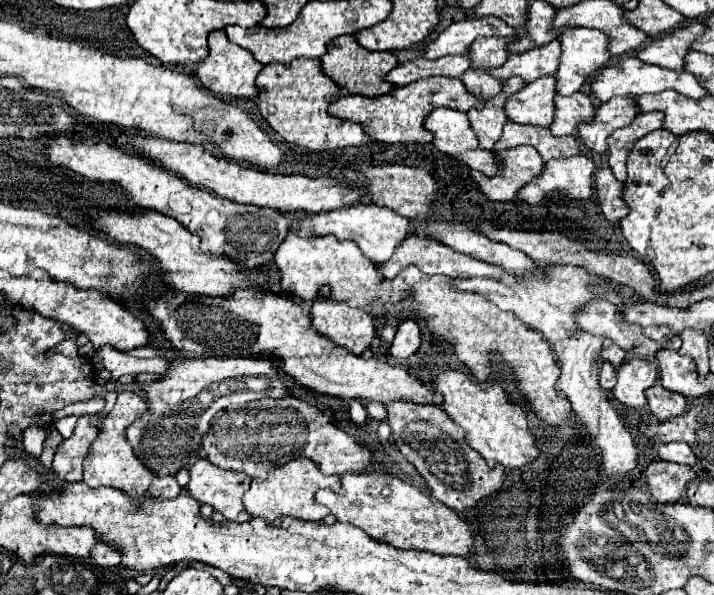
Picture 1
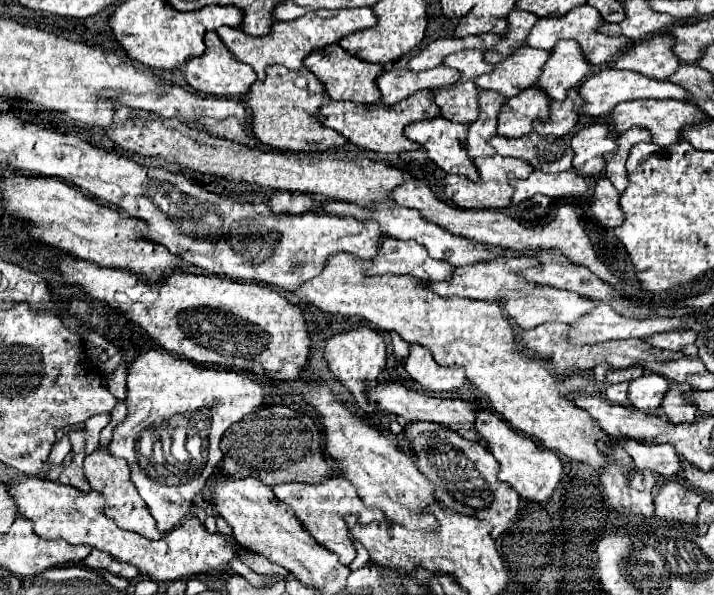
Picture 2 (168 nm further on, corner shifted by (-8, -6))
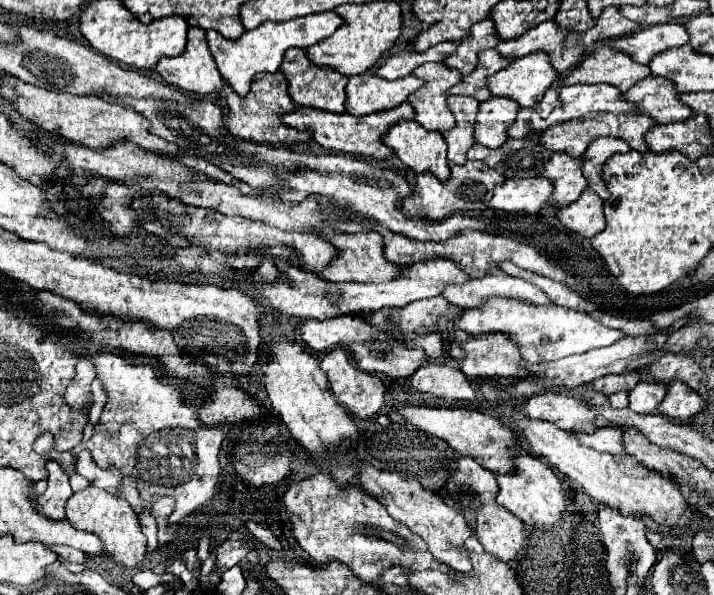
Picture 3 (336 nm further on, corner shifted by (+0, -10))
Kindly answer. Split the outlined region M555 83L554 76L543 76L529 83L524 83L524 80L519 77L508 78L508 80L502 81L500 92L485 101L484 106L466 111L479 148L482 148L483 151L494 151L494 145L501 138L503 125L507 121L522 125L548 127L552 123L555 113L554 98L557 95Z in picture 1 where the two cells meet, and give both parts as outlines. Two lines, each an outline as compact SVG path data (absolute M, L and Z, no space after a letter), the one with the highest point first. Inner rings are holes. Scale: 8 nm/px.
M543 76L525 83L517 93L508 96L503 106L508 121L516 124L548 127L555 113L554 76Z
M508 78L502 81L500 92L485 101L484 106L466 111L470 127L483 151L494 151L494 145L503 133L503 125L508 121L503 106L507 97L513 96L522 86L525 86L523 79Z

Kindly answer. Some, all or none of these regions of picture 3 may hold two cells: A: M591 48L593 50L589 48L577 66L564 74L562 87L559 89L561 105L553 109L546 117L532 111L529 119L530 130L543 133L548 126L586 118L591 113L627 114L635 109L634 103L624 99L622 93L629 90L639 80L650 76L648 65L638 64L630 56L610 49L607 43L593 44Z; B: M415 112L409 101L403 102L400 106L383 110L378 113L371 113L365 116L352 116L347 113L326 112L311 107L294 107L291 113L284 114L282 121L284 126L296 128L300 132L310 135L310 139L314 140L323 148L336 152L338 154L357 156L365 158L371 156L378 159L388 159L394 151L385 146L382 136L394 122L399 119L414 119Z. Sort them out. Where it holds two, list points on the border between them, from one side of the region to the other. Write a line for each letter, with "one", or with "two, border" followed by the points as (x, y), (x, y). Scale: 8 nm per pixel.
A: two, border (562, 87), (575, 83), (609, 83), (621, 93)
B: one

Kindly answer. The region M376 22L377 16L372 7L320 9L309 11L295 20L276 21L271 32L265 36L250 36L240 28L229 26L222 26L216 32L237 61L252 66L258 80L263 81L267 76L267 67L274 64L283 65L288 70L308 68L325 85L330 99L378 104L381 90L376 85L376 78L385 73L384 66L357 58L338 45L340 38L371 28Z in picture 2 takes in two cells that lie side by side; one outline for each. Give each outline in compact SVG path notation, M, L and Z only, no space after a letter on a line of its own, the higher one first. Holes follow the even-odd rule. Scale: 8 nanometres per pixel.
M372 7L320 9L309 11L305 16L300 16L295 20L276 21L271 32L265 36L250 36L240 28L229 26L222 26L216 32L223 45L227 46L237 61L252 66L258 80L263 81L267 76L267 67L280 64L288 70L301 70L305 68L305 59L312 52L323 50L328 44L339 43L340 38L371 28L376 22L377 16Z
M338 43L328 44L323 50L308 55L305 59L305 68L308 68L312 74L315 74L316 79L325 85L330 99L362 104L378 104L381 101L381 90L376 85L376 78L385 73L384 66L357 58Z

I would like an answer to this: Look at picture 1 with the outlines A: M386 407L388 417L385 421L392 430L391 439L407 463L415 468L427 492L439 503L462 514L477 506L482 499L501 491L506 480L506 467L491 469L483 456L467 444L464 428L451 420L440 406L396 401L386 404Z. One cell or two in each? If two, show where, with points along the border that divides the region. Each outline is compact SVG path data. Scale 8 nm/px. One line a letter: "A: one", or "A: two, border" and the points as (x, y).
A: one

